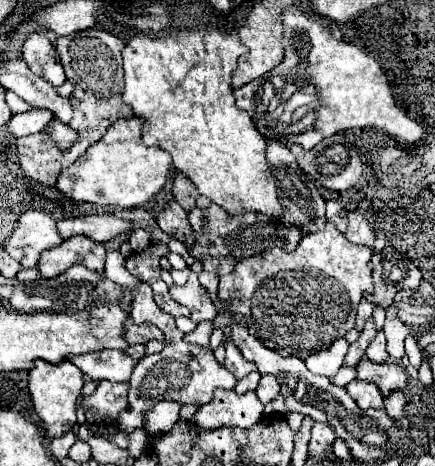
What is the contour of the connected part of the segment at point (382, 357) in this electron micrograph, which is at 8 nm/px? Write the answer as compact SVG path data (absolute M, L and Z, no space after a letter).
M378 332L378 334L374 336L374 340L370 342L370 346L368 346L368 350L366 350L366 356L368 356L372 362L386 362L386 360L388 360L384 332Z

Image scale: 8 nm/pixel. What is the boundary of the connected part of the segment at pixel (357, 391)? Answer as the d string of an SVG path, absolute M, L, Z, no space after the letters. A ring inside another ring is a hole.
M352 380L346 386L346 392L350 394L350 398L362 408L382 408L382 394L380 390L370 384L370 382L362 382L362 380Z

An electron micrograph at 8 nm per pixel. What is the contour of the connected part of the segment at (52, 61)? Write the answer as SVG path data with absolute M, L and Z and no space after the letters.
M30 34L22 46L22 60L36 76L44 78L48 84L52 86L64 84L66 76L60 64L60 56L46 36Z

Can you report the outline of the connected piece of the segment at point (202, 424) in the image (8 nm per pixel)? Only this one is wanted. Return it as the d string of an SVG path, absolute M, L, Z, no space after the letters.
M216 390L214 398L200 406L192 416L196 430L216 430L222 426L250 428L264 416L264 406L254 392L236 394L234 390Z

